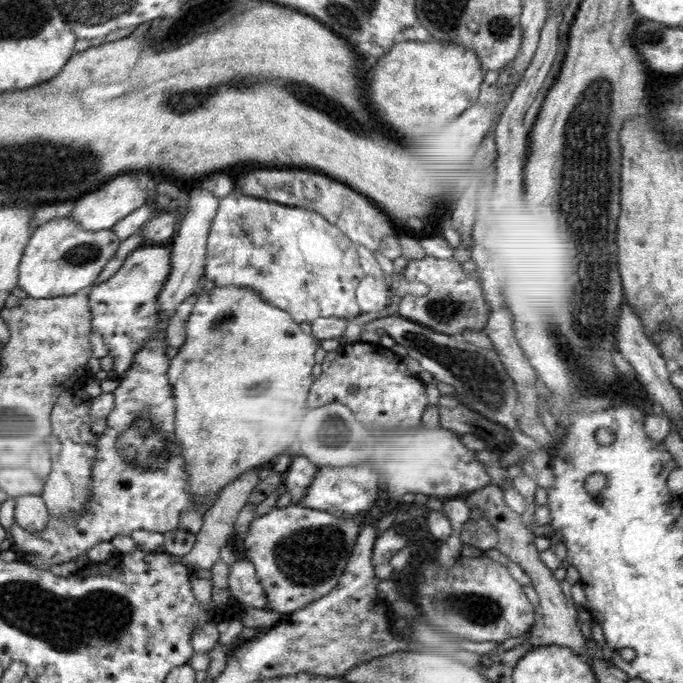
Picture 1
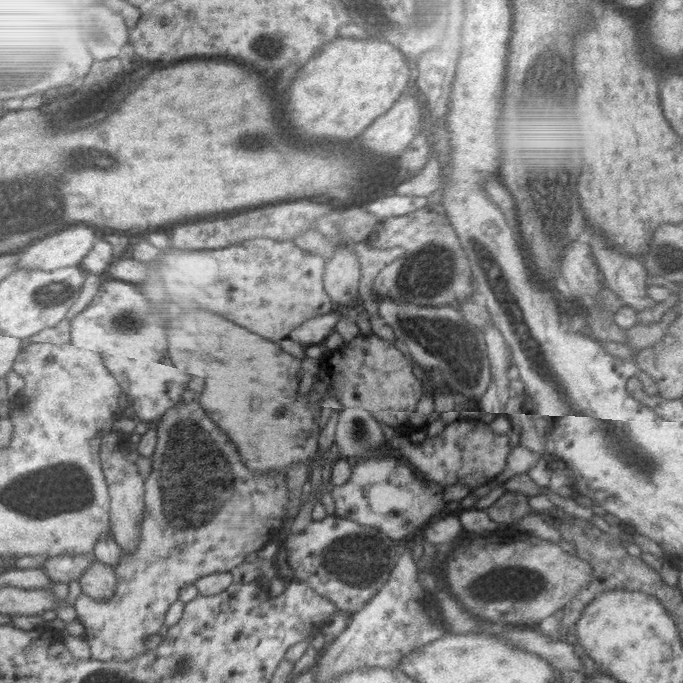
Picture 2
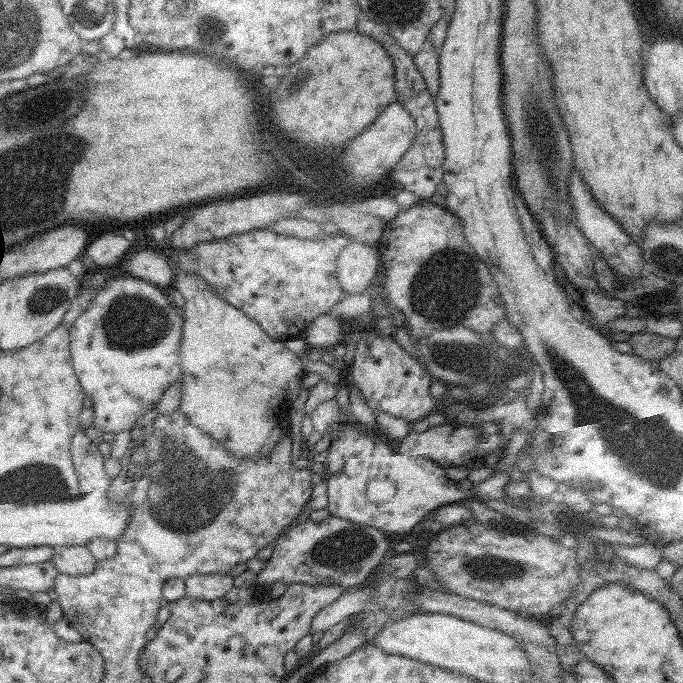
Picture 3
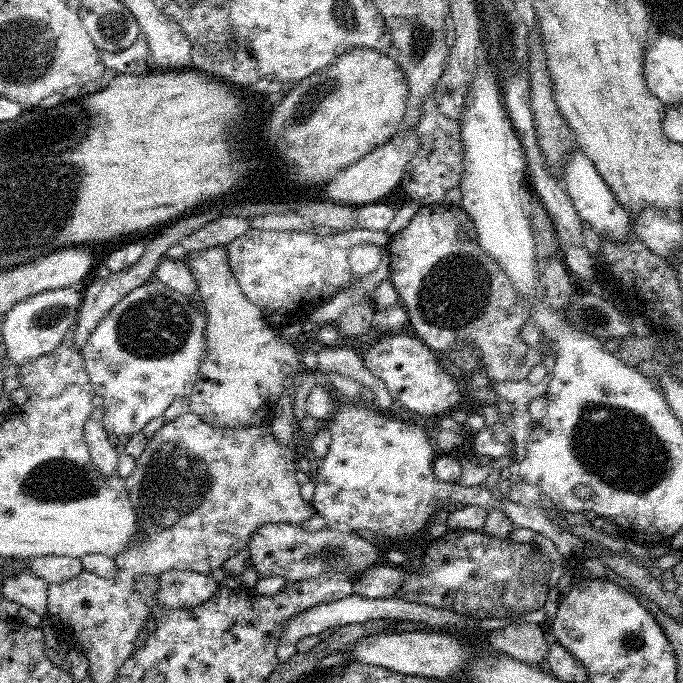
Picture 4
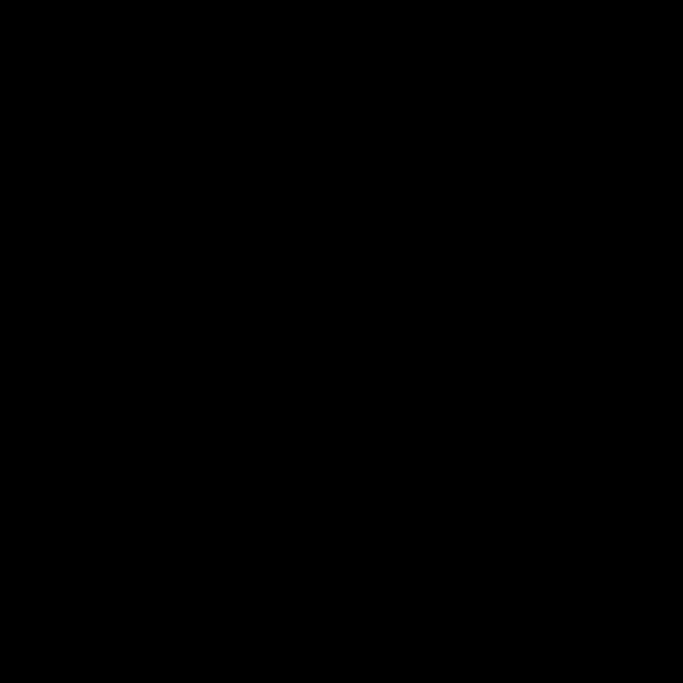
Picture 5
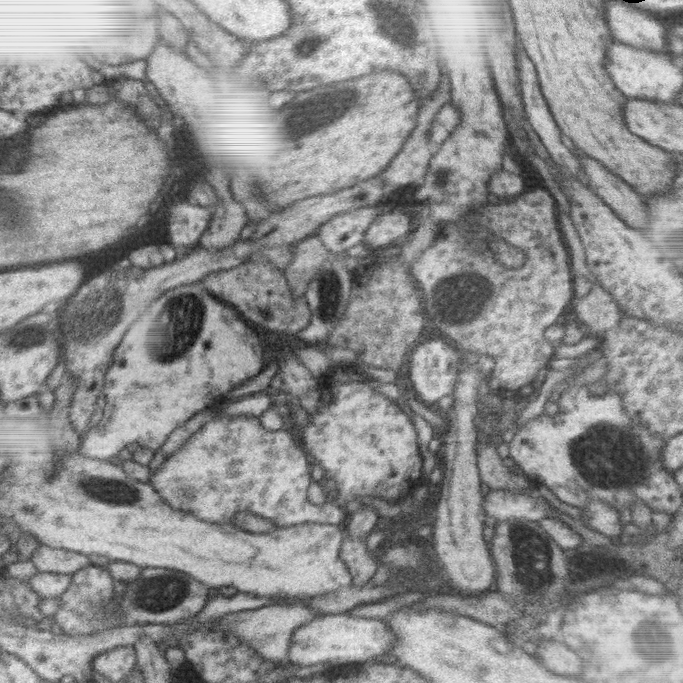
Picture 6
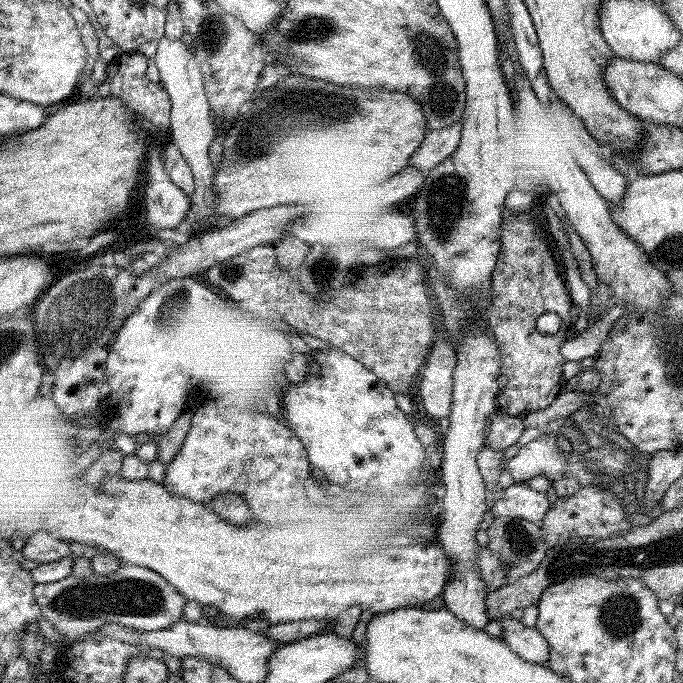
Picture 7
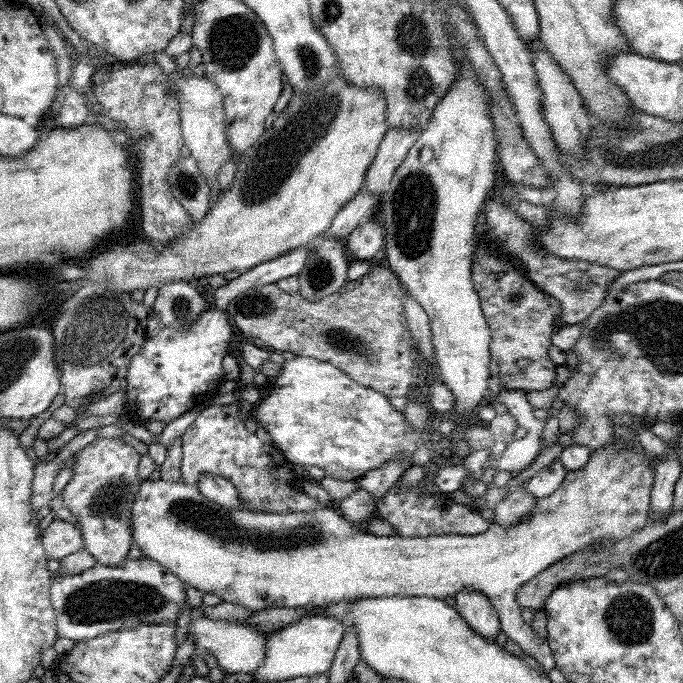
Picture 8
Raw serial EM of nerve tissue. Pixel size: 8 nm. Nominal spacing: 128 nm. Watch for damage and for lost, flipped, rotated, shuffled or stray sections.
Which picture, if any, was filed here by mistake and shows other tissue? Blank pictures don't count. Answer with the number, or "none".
none

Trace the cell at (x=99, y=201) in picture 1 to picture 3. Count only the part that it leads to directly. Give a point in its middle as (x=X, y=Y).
(x=50, y=252)

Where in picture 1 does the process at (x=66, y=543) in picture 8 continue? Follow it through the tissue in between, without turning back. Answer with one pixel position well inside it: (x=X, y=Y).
(x=32, y=512)

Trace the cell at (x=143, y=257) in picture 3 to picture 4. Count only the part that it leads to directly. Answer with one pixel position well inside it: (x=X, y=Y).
(x=173, y=273)

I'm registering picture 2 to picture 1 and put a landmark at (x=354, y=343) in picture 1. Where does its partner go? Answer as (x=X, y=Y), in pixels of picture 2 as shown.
(x=338, y=341)

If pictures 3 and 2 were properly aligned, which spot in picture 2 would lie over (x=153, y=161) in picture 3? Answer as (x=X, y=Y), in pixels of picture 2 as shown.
(x=156, y=176)

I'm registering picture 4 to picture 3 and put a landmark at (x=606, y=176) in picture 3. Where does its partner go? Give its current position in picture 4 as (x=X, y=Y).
(x=616, y=178)

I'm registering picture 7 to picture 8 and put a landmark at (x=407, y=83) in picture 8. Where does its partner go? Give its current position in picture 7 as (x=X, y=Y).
(x=439, y=106)

